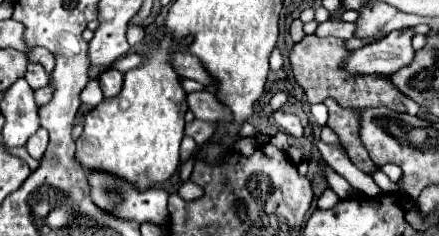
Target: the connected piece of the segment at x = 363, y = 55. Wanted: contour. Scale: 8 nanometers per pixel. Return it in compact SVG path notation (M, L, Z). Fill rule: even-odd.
M397 30L381 38L379 42L367 44L355 50L345 60L345 70L349 74L395 74L399 68L411 64L415 50L411 46L413 30Z

